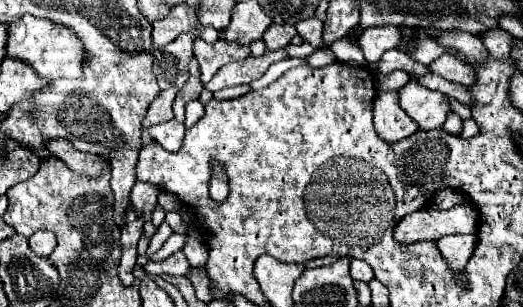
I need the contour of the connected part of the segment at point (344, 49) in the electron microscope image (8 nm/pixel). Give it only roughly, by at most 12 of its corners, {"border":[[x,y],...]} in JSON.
{"border":[[350,39],[332,43],[338,61],[364,65],[358,43]]}

